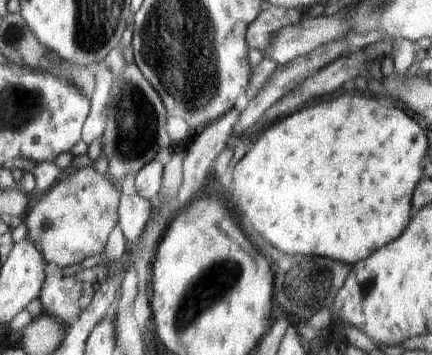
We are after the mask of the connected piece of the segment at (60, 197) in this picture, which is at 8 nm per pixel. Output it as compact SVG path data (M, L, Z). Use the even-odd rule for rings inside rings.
M94 166L69 171L60 184L30 212L26 212L27 238L42 251L50 266L60 269L100 256L119 226L120 190L108 174L98 174Z

